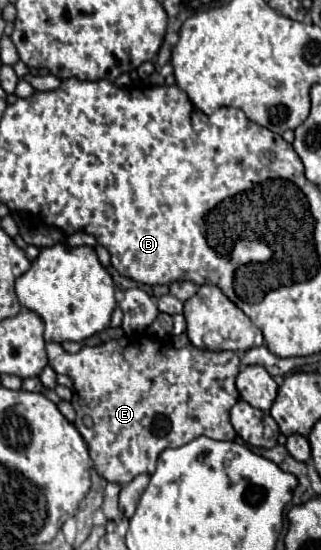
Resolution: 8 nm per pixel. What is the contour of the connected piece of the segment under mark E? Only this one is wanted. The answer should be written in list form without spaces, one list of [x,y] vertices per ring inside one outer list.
[[[123,337],[123,339],[113,339],[113,341],[107,341],[99,347],[87,347],[83,345],[77,353],[67,353],[59,343],[47,343],[47,355],[49,355],[49,365],[53,367],[55,373],[63,373],[63,375],[69,375],[71,381],[73,381],[73,399],[71,399],[71,405],[75,407],[75,413],[77,413],[77,419],[75,419],[75,427],[77,431],[81,433],[81,437],[85,439],[87,447],[89,447],[89,455],[95,463],[95,469],[101,477],[105,477],[109,483],[119,483],[119,485],[125,485],[129,483],[133,477],[137,477],[139,473],[147,473],[151,475],[155,471],[155,463],[157,463],[157,457],[163,449],[167,447],[181,447],[189,441],[193,441],[195,437],[211,437],[211,439],[219,439],[219,441],[233,441],[235,439],[235,429],[229,421],[229,411],[231,407],[239,401],[239,393],[237,393],[237,387],[235,387],[235,379],[241,371],[241,359],[237,357],[237,353],[233,351],[221,351],[221,353],[213,353],[213,351],[205,351],[205,349],[197,349],[193,345],[187,345],[183,349],[175,349],[171,345],[165,345],[165,343],[159,343],[157,339],[153,337]]]

